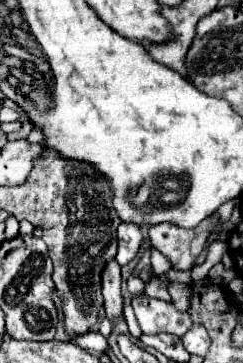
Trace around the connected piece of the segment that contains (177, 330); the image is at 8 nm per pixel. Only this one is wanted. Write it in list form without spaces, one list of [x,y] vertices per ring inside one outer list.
[[[145,294],[133,298],[133,310],[145,334],[169,332],[175,336],[183,336],[193,324],[187,312],[179,312],[173,304],[149,298]]]

